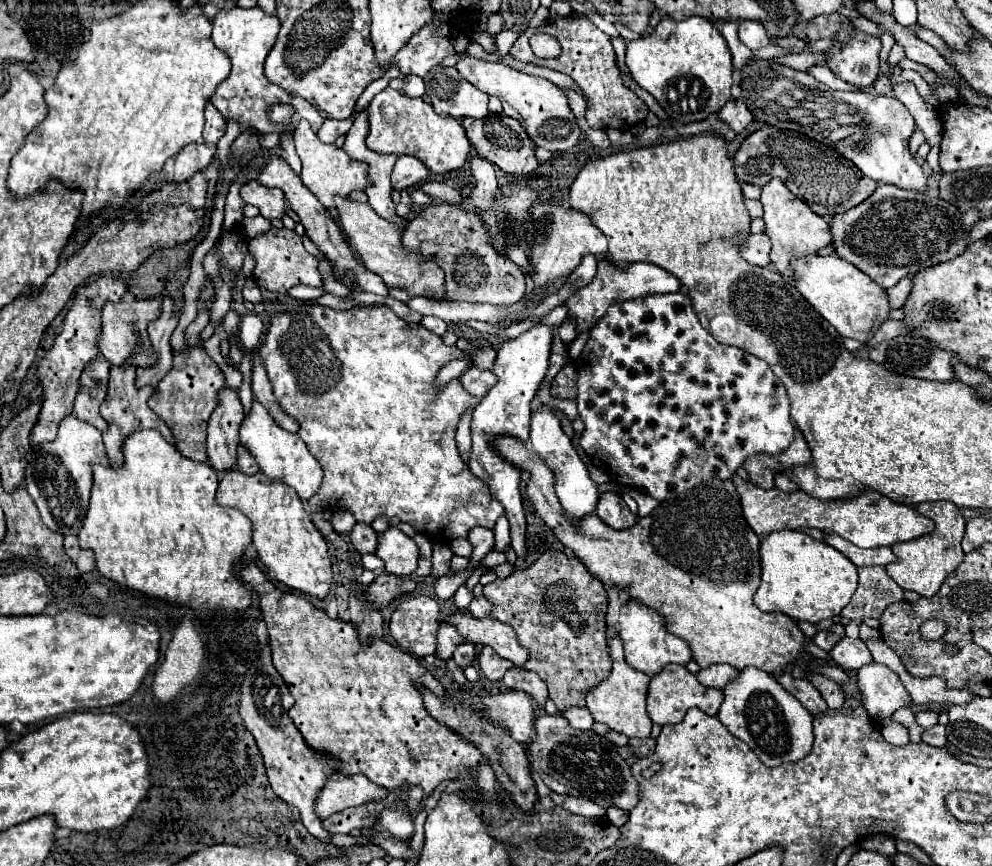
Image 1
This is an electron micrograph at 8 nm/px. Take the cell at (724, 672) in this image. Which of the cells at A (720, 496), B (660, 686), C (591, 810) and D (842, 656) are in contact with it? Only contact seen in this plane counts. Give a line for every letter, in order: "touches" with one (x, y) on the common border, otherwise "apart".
A: touches (721, 663)
B: touches (706, 686)
C: apart
D: apart

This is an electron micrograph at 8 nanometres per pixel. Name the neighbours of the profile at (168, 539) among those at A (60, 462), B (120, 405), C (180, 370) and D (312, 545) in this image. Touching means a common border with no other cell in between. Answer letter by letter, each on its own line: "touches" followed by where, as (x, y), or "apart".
A: touches (90, 493)
B: touches (133, 432)
C: touches (188, 455)
D: touches (233, 507)

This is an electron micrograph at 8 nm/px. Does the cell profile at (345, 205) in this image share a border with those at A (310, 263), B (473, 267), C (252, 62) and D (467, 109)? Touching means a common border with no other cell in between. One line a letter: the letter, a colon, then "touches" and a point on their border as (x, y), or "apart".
A: apart
B: touches (425, 260)
C: apart
D: apart

